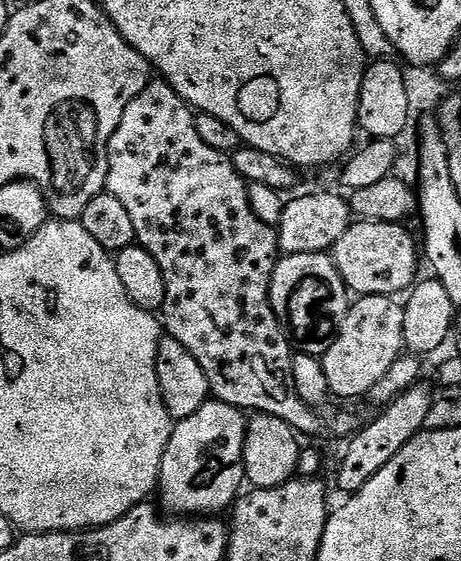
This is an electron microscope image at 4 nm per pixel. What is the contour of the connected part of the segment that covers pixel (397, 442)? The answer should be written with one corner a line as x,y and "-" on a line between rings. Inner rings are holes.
417,385
405,391
403,395
393,399
391,403
383,408
384,411
369,427
364,427
348,443
344,456
340,459
340,468
336,471
336,483
344,490
344,493
355,493
391,461
397,453
403,449
414,438
420,434
424,423
429,422
434,411
434,395
424,388
424,385
-
424,423
424,424
423,424

